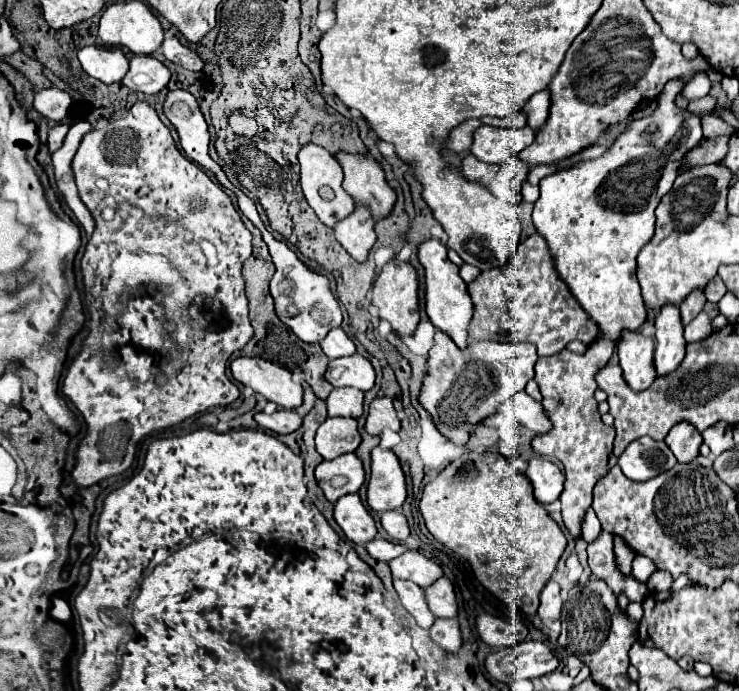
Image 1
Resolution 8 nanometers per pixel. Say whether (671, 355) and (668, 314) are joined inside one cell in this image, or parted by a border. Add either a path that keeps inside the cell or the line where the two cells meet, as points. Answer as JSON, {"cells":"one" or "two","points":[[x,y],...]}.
{"cells":"one","points":[[671,335]]}

